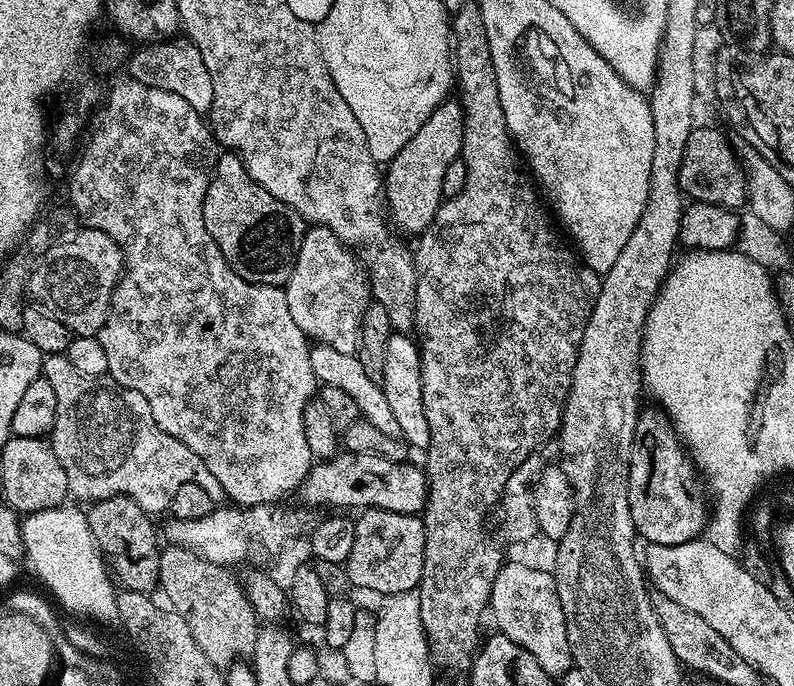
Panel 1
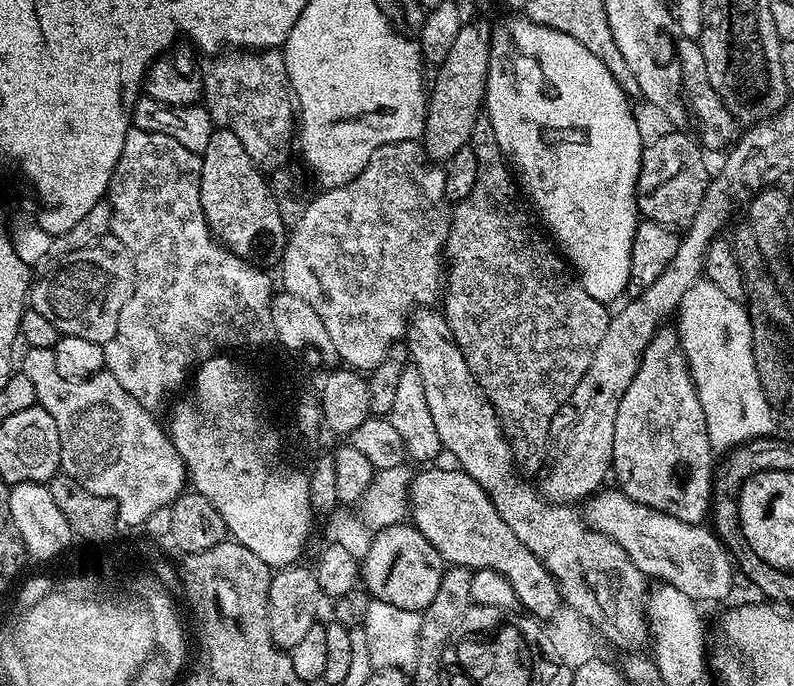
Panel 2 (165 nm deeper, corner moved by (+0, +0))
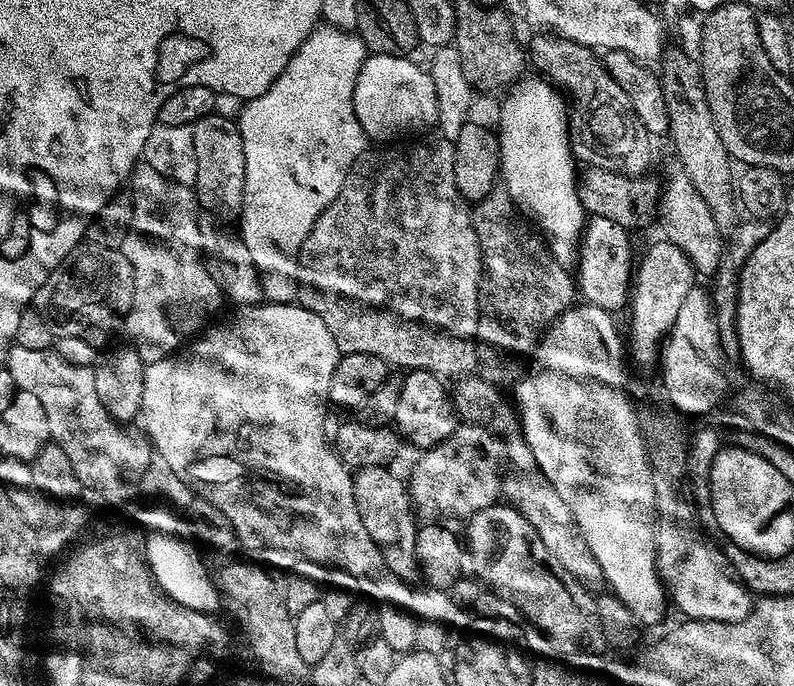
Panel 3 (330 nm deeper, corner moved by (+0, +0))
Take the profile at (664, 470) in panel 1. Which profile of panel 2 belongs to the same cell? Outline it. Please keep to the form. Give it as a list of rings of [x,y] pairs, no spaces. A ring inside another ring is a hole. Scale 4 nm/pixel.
[[[672,326],[660,328],[643,352],[638,372],[631,379],[618,407],[612,454],[614,478],[616,474],[619,489],[631,500],[668,513],[687,524],[699,524],[705,521],[704,516],[707,510],[709,513],[712,504],[716,474],[714,455],[716,452],[712,446],[710,421],[705,417],[693,384],[679,331]]]

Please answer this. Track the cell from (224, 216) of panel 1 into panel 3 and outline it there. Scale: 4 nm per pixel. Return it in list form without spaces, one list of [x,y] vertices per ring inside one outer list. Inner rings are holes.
[[[213,114],[191,127],[194,134],[194,154],[198,157],[198,178],[194,191],[199,207],[209,208],[221,221],[239,217],[246,186],[246,154],[242,154],[242,134],[239,123],[228,116]]]

